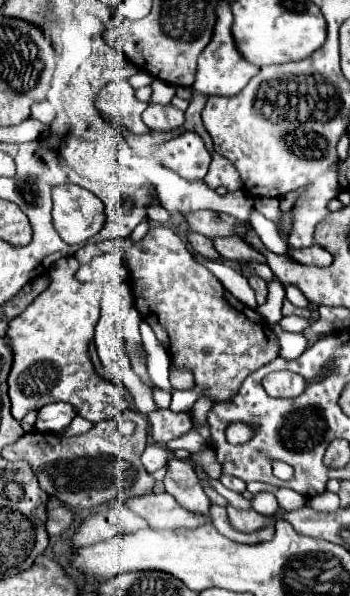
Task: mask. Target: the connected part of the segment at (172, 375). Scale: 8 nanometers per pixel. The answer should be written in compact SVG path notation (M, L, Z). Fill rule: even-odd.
M169 367L169 379L173 388L178 390L189 390L194 387L193 374L189 370L179 370Z

